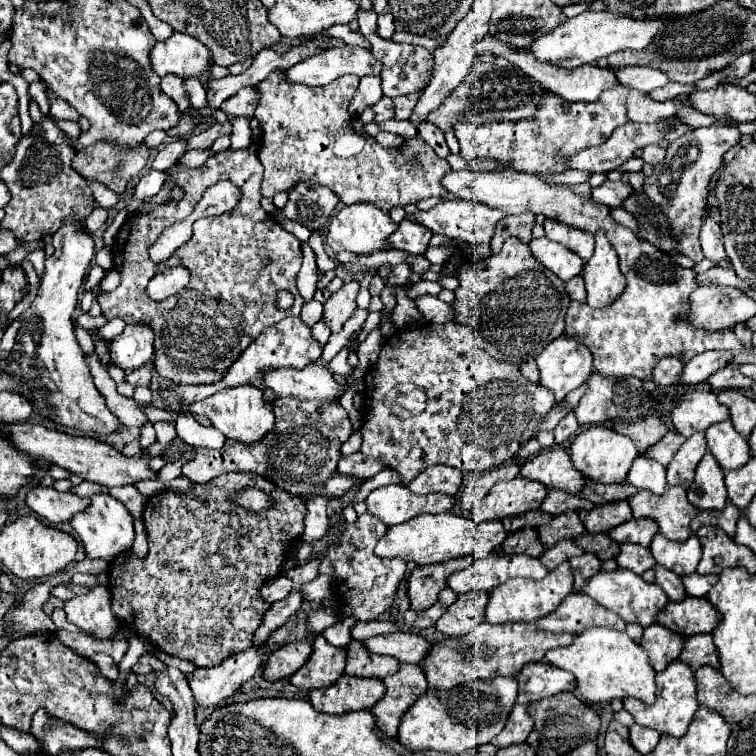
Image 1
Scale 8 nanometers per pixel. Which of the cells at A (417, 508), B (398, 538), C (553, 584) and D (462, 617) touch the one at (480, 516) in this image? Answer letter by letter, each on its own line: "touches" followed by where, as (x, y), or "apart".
A: apart
B: touches (483, 521)
C: apart
D: apart

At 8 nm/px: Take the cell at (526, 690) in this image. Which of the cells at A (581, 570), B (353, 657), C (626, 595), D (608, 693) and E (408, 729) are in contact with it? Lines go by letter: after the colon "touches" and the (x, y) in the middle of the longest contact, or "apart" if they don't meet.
A: apart
B: apart
C: apart
D: touches (562, 669)
E: touches (517, 689)

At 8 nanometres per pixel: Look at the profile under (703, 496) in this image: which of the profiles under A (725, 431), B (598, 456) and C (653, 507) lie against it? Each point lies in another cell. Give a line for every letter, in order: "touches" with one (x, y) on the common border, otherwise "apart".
A: touches (716, 460)
B: apart
C: touches (690, 502)

